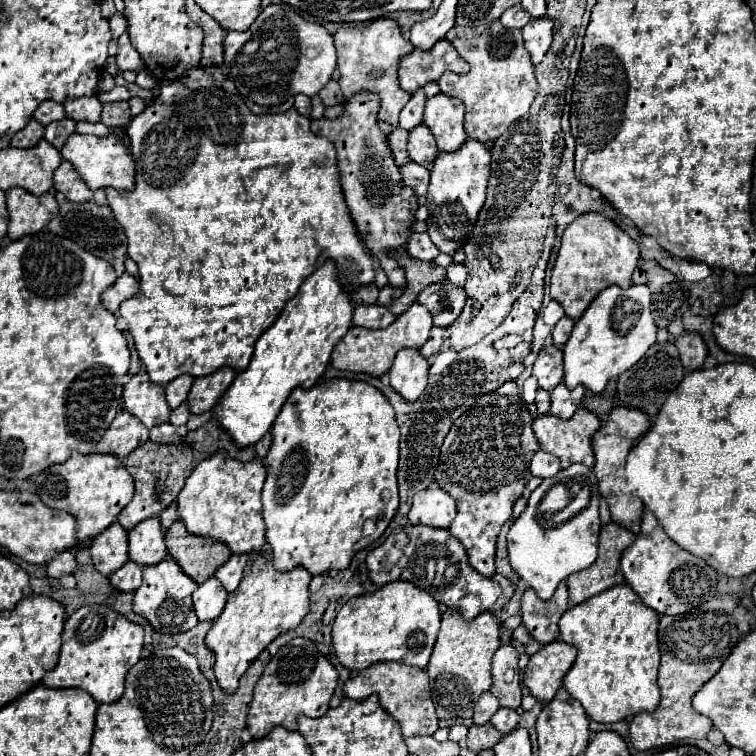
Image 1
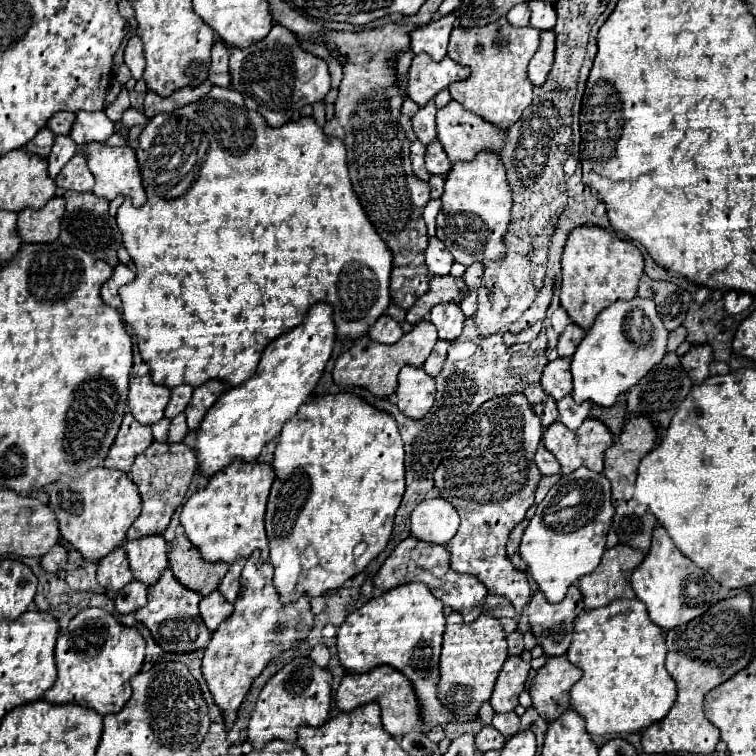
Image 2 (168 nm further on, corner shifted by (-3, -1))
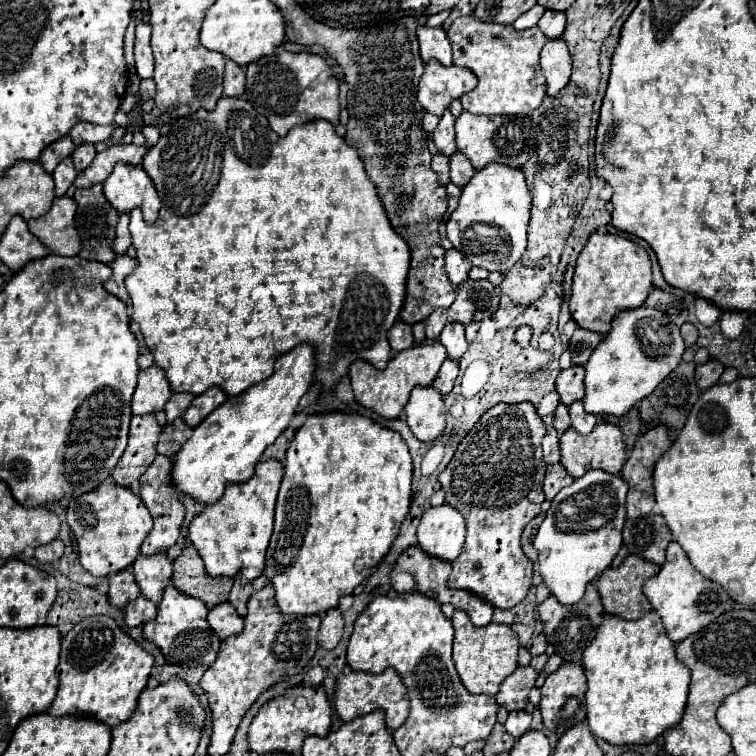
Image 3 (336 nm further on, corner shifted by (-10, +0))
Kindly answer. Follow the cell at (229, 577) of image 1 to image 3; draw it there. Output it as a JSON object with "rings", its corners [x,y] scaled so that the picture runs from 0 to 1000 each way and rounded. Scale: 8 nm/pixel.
{"rings":[[[344,761],[341,766],[336,766],[336,769],[331,769],[331,771],[317,771],[317,766],[310,769],[310,776],[307,776],[307,782],[304,782],[304,792],[302,792],[302,795],[312,803],[312,808],[315,808],[320,816],[328,811],[325,798],[328,798],[331,787],[333,787],[336,782],[341,782],[349,771],[354,771],[349,761]]]}

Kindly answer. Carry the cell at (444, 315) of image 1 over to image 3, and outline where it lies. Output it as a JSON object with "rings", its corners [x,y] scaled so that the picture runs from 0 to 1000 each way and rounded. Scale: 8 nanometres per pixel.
{"rings":[[[595,427],[590,430],[590,435],[585,435],[582,440],[582,454],[590,459],[593,472],[598,475],[608,475],[619,459],[619,451],[614,446],[614,430],[611,427]]]}

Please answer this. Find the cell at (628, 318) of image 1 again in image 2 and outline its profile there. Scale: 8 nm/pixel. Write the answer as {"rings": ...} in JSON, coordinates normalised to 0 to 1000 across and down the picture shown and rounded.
{"rings":[[[837,394],[798,407],[755,474],[761,532],[784,532],[800,540],[811,537],[819,521],[843,511],[848,500],[877,476],[882,468],[880,458],[882,437],[877,434],[861,394]]]}

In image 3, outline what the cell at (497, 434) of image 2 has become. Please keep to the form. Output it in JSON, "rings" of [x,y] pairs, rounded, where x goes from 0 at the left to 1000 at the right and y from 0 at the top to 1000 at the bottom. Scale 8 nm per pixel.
{"rings":[[[659,533],[646,541],[632,562],[606,589],[593,618],[579,628],[585,647],[590,649],[590,665],[611,679],[616,687],[616,718],[611,731],[598,742],[598,761],[593,774],[601,779],[624,782],[653,803],[672,806],[685,800],[698,779],[704,776],[704,742],[693,734],[688,724],[688,708],[693,697],[714,679],[720,663],[717,636],[722,626],[722,612],[717,607],[717,578],[722,575],[722,562],[701,533]]]}

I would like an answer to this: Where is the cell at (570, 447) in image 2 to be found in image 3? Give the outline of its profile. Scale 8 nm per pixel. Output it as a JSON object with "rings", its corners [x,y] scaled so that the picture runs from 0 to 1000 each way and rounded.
{"rings":[[[791,560],[778,575],[767,575],[757,565],[749,567],[741,575],[741,597],[743,597],[741,612],[757,631],[770,631],[778,620],[796,620],[802,626],[817,628],[823,615],[828,612],[828,591],[823,583],[823,570],[807,560]]]}

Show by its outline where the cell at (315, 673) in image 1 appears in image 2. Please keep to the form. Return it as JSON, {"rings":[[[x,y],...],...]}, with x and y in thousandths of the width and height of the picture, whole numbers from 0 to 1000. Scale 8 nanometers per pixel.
{"rings":[[[390,870],[377,878],[345,913],[340,934],[329,952],[327,979],[335,989],[348,989],[358,979],[390,981],[396,960],[425,960],[438,937],[438,892],[422,884],[411,870]]]}

